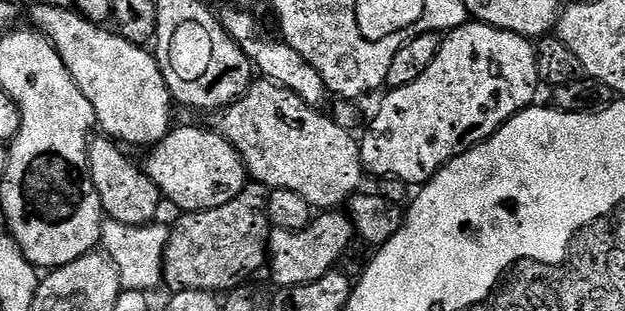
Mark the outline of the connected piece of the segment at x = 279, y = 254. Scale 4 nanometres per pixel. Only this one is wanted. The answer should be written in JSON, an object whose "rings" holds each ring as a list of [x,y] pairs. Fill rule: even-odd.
{"rings":[[[323,212],[305,228],[300,230],[272,229],[267,239],[267,257],[269,271],[276,287],[309,284],[313,280],[321,280],[331,270],[336,269],[343,261],[345,248],[356,241],[355,226],[350,217],[343,212]]]}

